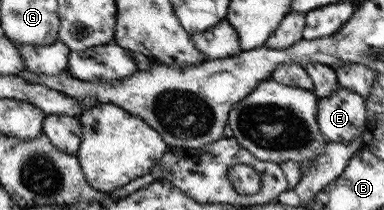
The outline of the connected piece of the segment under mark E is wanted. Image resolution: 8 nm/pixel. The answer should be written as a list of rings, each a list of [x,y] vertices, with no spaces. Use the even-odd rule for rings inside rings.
[[[336,87],[328,96],[317,97],[316,105],[316,124],[321,135],[328,141],[332,142],[352,142],[356,137],[361,138],[365,125],[365,99],[359,94],[354,94],[354,91],[346,90],[342,87]]]

